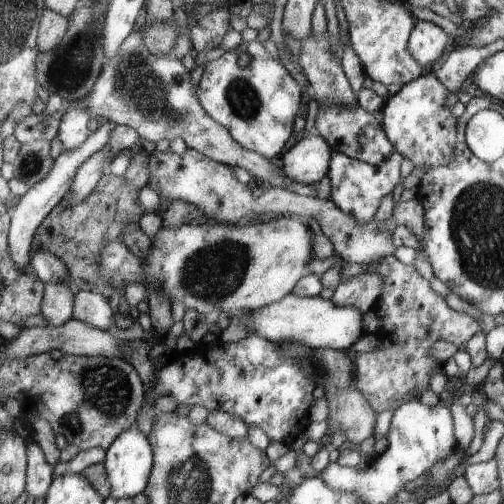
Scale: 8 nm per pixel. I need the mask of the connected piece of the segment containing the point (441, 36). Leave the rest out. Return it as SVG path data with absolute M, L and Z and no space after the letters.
M418 21L412 30L408 50L412 58L426 68L426 64L432 64L442 56L442 52L448 46L448 34L432 22Z

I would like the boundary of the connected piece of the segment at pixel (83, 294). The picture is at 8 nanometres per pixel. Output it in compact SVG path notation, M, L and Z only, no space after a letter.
M76 291L73 304L73 318L86 322L99 330L106 331L115 326L115 313L104 294L91 291Z

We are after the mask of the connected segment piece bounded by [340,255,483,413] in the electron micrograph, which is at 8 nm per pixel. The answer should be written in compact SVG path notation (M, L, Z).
M394 255L384 257L380 262L370 262L370 264L348 262L348 260L342 259L342 280L340 282L348 282L348 280L360 276L360 274L366 274L366 272L370 272L370 274L374 272L384 280L384 292L382 292L380 300L376 302L375 309L382 324L379 330L384 331L388 336L391 335L390 340L394 341L382 341L374 351L358 354L354 362L354 370L356 370L356 373L354 371L354 382L356 382L356 390L364 396L370 407L376 413L380 413L388 410L388 408L398 407L400 400L404 400L408 396L418 396L418 399L420 399L422 393L429 390L430 376L436 370L444 372L440 360L432 356L431 350L436 342L450 342L450 344L459 347L471 341L478 332L483 332L483 328L476 318L452 310L445 302L445 298L432 289L429 282L419 274L419 271L413 265L402 264Z

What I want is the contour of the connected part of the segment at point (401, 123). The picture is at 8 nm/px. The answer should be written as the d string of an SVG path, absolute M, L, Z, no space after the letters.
M431 70L424 72L416 81L402 86L392 97L387 97L379 113L382 130L395 150L408 158L416 168L436 168L450 164L455 154L456 116L446 104L446 88Z

